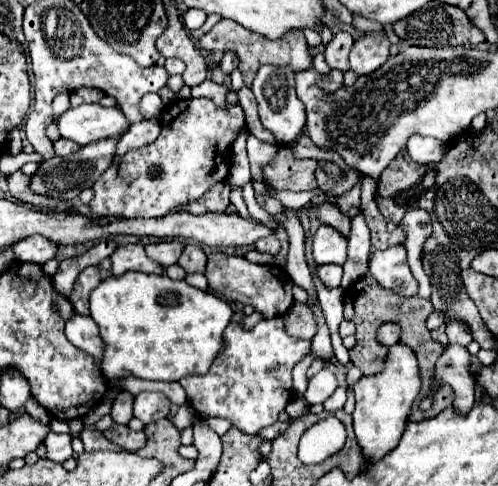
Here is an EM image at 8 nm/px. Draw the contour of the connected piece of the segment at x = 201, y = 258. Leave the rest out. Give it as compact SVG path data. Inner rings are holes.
M186 244L184 252L178 260L178 264L190 274L190 272L204 272L206 268L206 254L196 244Z

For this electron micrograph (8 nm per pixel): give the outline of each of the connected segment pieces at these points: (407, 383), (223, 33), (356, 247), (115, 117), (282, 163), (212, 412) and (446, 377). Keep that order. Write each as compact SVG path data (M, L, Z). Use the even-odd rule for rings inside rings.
M402 342L388 348L388 356L384 360L382 372L374 376L362 376L354 384L352 388L356 394L356 410L352 414L354 432L360 442L360 448L364 450L366 460L378 460L398 444L408 414L412 410L412 404L420 394L420 386L422 380L420 380L416 354Z
M220 20L208 34L204 34L200 38L200 46L210 50L210 52L226 52L226 50L234 50L240 58L240 72L244 74L244 84L250 86L250 80L254 78L254 74L258 72L260 66L264 64L272 64L272 66L286 66L294 72L302 72L302 70L308 70L312 68L312 56L310 56L310 48L306 44L306 38L300 30L290 30L288 34L284 34L282 38L278 40L270 40L262 34L256 34L256 32L250 32L246 30L244 26L232 22L232 20Z
M356 214L352 218L352 228L348 236L348 262L344 264L342 288L352 286L352 282L360 280L368 272L368 254L372 252L370 230L364 222L364 214Z
M82 104L78 108L68 108L58 118L60 134L86 146L94 140L118 138L130 128L130 120L120 110L120 106L100 106L100 104Z
M282 146L278 156L264 168L264 178L266 184L272 188L282 188L282 190L312 190L316 188L316 178L314 178L314 160L298 160L292 154L290 146Z
M282 318L258 322L252 330L244 330L244 326L234 320L228 324L224 338L226 346L208 374L182 378L180 384L196 414L204 418L226 418L244 434L258 434L262 428L274 424L288 404L292 396L292 368L310 354L310 340L288 336Z
M446 346L444 356L436 362L436 376L454 388L454 410L462 416L468 414L476 402L468 350L464 346Z

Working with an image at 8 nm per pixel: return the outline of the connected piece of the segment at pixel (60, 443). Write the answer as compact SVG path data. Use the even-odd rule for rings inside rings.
M48 434L46 440L44 440L44 446L46 446L46 458L56 462L56 464L62 464L66 458L72 456L72 446L70 446L70 440L72 436L70 434Z

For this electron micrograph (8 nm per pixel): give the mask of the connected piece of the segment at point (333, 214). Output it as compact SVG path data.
M324 202L324 204L318 204L318 206L312 206L312 212L316 212L316 218L318 218L320 224L332 226L342 236L348 236L348 222L350 222L350 218L344 216L334 204Z

